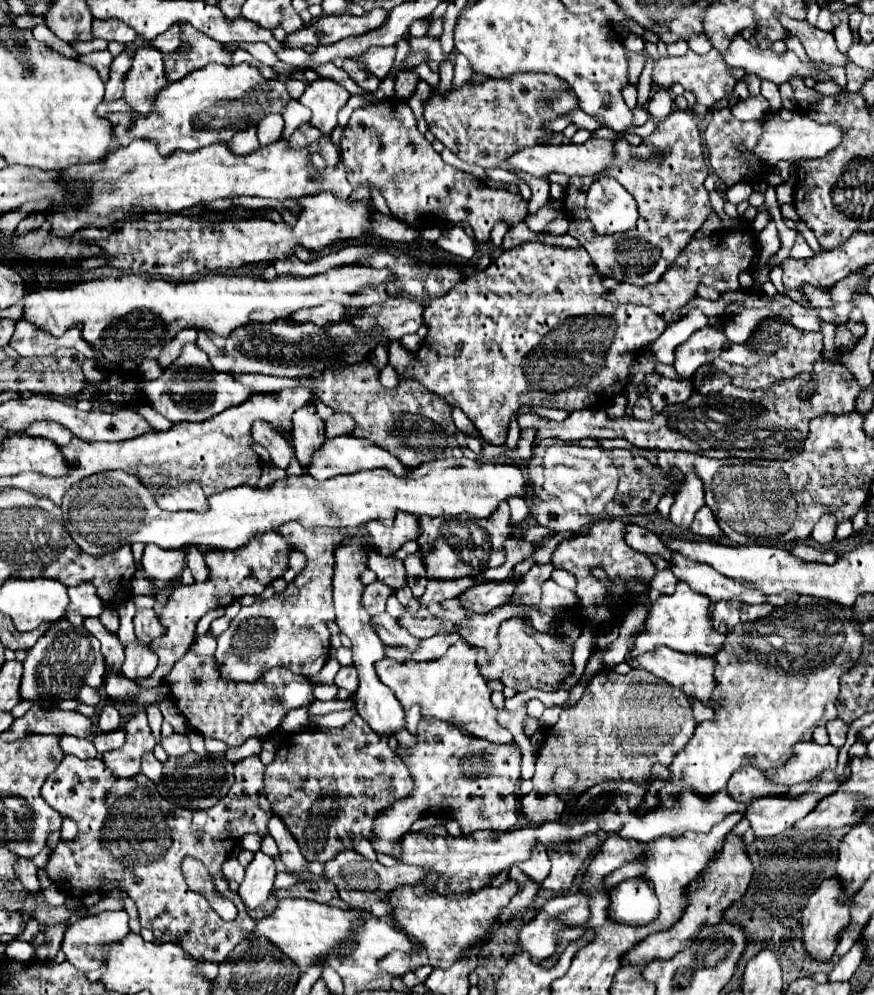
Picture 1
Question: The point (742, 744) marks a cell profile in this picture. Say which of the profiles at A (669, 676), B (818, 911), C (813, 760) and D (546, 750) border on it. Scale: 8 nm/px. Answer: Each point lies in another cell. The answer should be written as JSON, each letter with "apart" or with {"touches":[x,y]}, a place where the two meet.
{"A":{"touches":[714,681]},"B":"apart","C":{"touches":[790,755]},"D":{"touches":[683,747]}}

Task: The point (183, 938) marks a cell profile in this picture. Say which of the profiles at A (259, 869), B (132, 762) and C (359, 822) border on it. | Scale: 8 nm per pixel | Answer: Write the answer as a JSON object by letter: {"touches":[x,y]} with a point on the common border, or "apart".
{"A":{"touches":[242,900]},"B":{"touches":[114,772]},"C":{"touches":[264,792]}}

